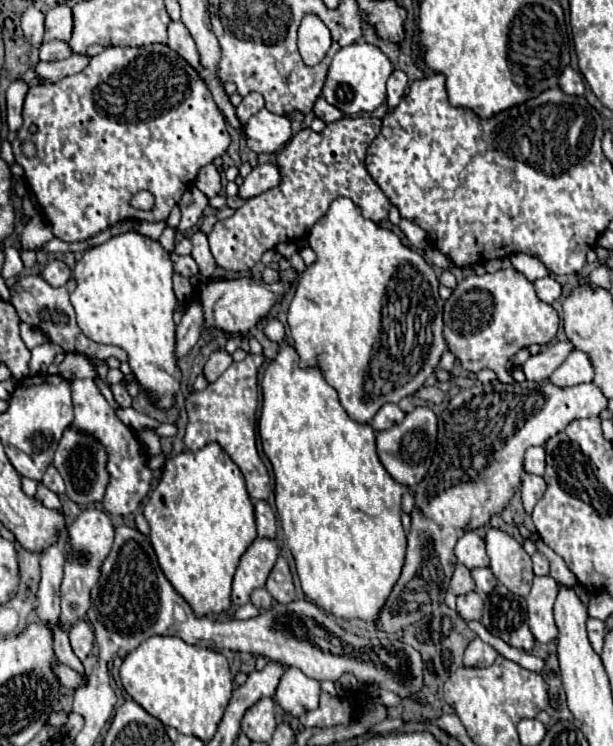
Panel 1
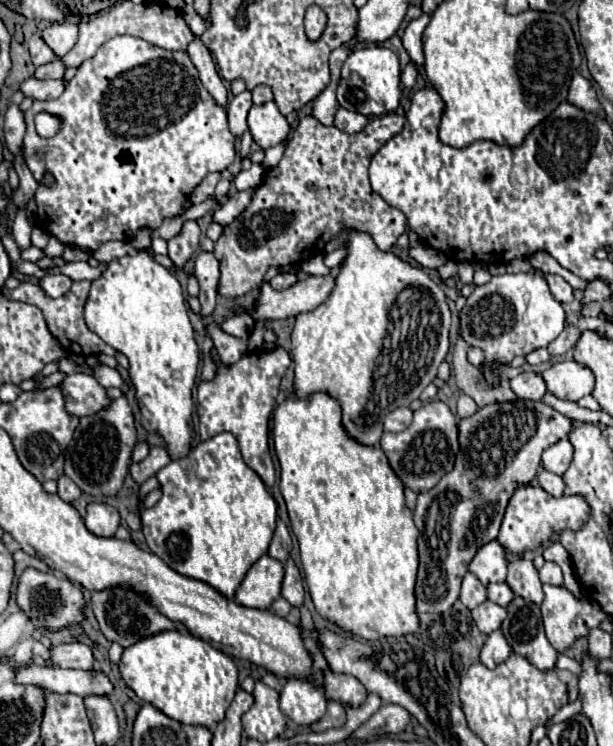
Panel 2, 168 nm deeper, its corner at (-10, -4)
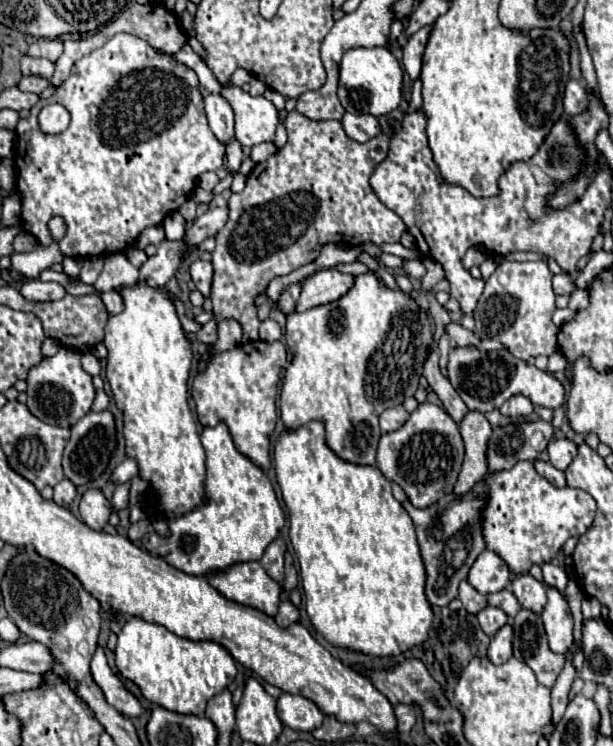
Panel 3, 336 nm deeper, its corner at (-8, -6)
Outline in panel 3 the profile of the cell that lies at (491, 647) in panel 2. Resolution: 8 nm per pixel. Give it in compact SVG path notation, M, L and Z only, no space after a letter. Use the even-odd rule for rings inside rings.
M506 624L504 628L500 628L488 646L488 660L492 664L504 664L508 658L512 658L512 628L510 624Z

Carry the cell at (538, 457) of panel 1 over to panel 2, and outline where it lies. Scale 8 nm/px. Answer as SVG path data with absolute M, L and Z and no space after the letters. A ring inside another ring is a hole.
M568 438L556 442L554 446L550 446L548 450L544 450L542 454L542 464L546 470L552 470L554 474L564 474L572 462L572 454L574 454L574 446L570 444Z

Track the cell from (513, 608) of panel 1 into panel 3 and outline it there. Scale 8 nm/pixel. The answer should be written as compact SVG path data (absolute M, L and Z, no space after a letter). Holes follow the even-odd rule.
M522 608L510 624L514 628L514 658L528 664L540 684L552 688L564 666L564 656L548 648L540 614Z

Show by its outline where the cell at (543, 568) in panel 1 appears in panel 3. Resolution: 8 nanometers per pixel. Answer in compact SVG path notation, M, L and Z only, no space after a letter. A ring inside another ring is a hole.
M544 564L542 566L542 574L544 574L544 584L546 586L552 586L552 588L558 588L560 592L566 588L566 582L568 582L568 578L566 578L566 572L564 572L564 568L560 568L560 566L556 566L556 564Z

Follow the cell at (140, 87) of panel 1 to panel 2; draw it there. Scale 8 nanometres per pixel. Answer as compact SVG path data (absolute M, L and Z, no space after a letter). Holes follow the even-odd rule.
M114 36L108 42L104 42L98 52L88 58L86 62L82 62L78 66L76 76L70 80L70 84L64 88L62 96L56 100L46 100L46 102L34 102L30 110L24 112L24 120L26 120L26 136L24 136L24 160L32 172L32 176L36 180L42 180L44 170L50 170L56 178L56 186L54 188L44 188L38 186L34 200L36 200L36 226L40 226L42 230L46 230L50 236L58 238L62 244L68 246L78 246L84 250L98 250L100 244L108 242L108 240L124 240L132 238L140 228L150 228L156 230L164 218L172 218L178 216L182 212L182 206L188 202L188 196L192 194L192 190L210 174L210 172L222 172L224 168L228 168L234 158L236 158L236 150L234 150L234 142L236 138L230 134L228 130L228 118L226 118L226 110L220 110L220 106L216 106L216 102L212 102L212 96L208 94L208 90L202 86L200 78L198 78L198 70L194 68L192 60L188 58L186 52L170 52L170 50L162 50L158 46L152 46L150 42L144 42L142 38L136 36ZM36 112L50 112L62 118L62 130L54 136L54 138L42 138L36 134L34 130L34 116Z

